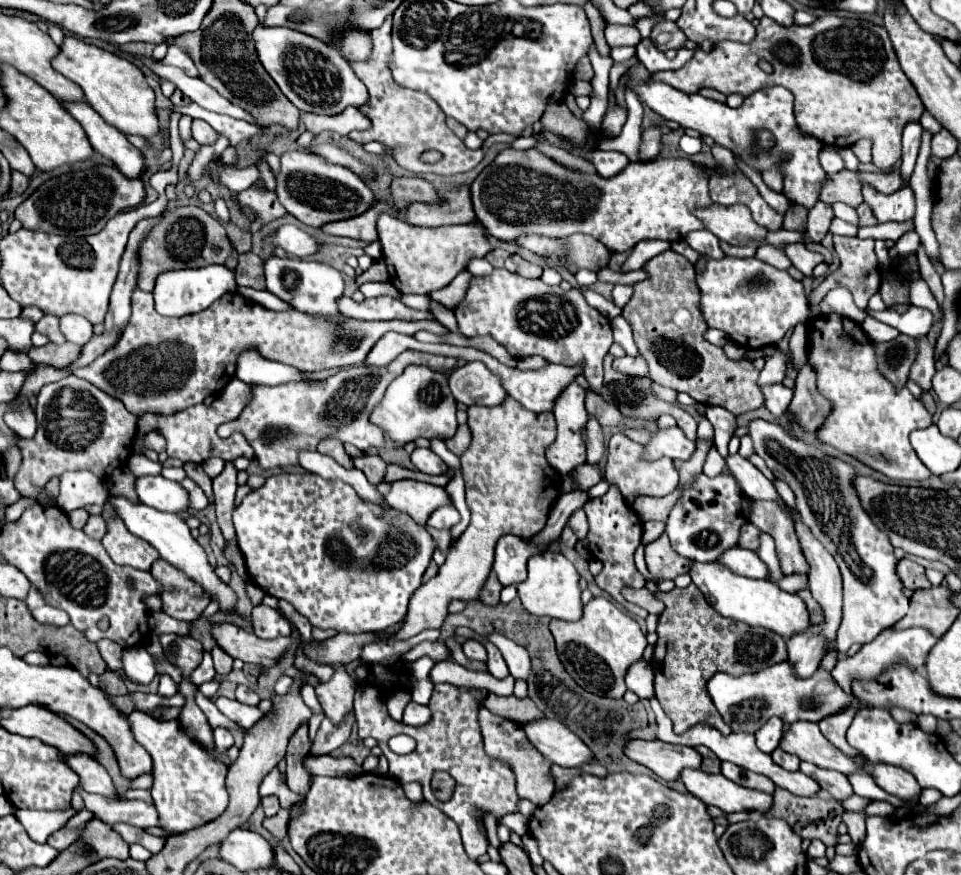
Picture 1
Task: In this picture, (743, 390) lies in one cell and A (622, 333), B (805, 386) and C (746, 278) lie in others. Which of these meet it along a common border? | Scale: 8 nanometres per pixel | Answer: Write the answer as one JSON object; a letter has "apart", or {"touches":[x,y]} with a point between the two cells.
{"A":{"touches":[632,333]},"B":"apart","C":{"touches":[699,300]}}

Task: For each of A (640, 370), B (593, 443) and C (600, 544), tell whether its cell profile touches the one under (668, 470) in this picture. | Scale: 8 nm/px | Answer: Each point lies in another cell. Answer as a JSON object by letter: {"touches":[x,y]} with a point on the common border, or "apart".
{"A":"apart","B":{"touches":[605,449]},"C":{"touches":[618,489]}}

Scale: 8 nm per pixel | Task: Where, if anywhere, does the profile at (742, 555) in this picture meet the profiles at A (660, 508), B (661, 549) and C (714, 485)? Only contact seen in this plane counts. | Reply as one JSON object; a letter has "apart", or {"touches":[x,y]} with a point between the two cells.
{"A":"apart","B":"apart","C":{"touches":[727,550]}}

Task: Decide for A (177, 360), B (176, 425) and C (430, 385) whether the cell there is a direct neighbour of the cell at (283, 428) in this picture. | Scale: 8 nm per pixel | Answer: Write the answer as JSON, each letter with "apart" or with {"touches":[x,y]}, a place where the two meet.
{"A":{"touches":[350,366]},"B":{"touches":[239,415]},"C":{"touches":[387,387]}}

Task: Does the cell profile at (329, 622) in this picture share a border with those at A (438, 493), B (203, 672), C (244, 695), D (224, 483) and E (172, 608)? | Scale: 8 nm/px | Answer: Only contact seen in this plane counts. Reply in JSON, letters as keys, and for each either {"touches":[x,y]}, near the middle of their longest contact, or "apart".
{"A":{"touches":[406,513]},"B":"apart","C":"apart","D":{"touches":[233,523]},"E":"apart"}

